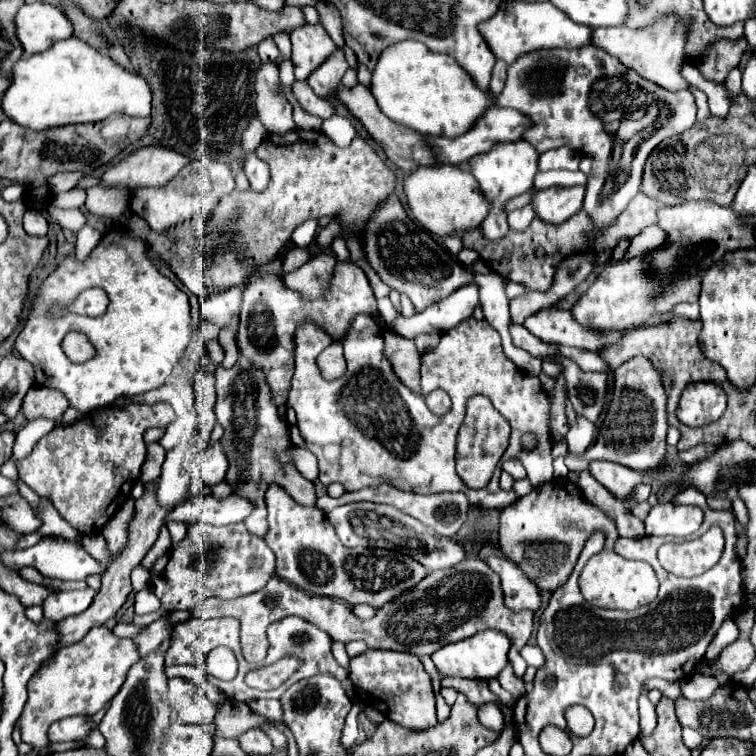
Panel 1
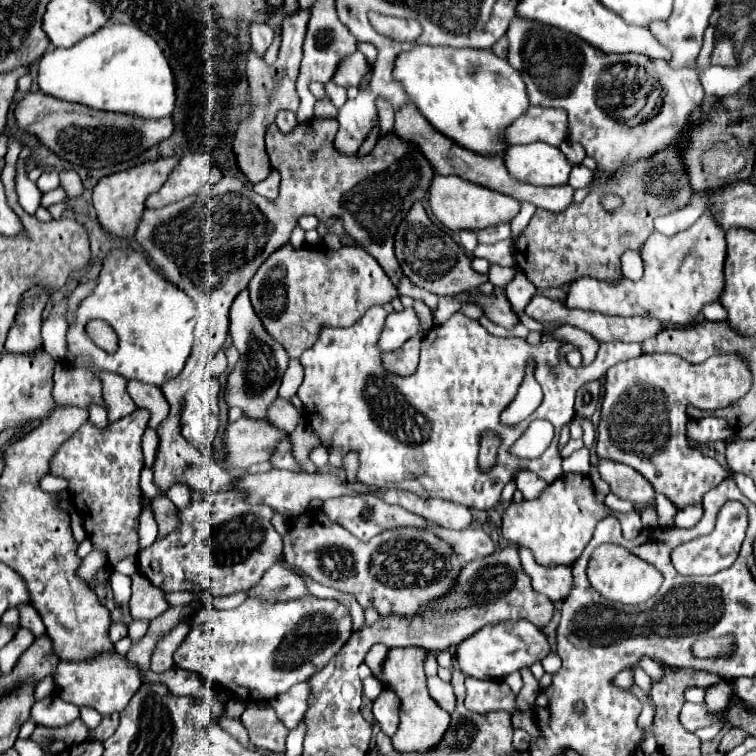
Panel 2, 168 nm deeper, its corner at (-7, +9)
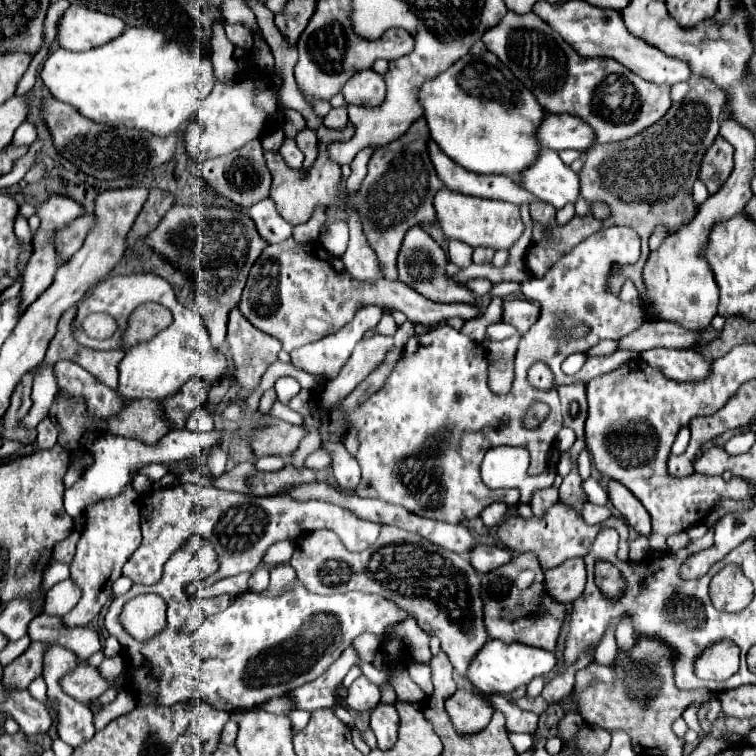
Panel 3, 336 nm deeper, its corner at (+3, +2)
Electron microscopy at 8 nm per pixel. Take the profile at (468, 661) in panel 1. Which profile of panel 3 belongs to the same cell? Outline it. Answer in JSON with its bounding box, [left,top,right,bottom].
[466,638,558,696]

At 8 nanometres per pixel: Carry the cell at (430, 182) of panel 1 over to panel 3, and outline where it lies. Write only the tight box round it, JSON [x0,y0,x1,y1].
[434,188,524,250]

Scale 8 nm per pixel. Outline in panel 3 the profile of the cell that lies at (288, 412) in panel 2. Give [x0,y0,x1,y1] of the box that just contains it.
[258,388,276,414]

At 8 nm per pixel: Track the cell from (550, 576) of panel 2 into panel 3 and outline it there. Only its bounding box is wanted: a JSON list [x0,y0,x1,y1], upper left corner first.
[544,558,586,604]

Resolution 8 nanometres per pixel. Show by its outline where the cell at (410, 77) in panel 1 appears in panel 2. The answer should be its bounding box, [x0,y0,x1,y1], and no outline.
[394,45,530,155]

